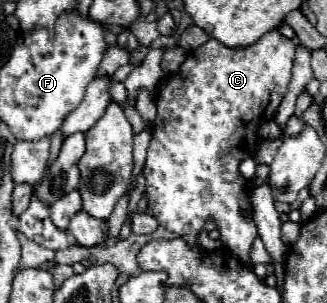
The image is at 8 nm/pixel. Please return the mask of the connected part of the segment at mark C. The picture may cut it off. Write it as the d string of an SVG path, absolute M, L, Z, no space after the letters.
M270 30L258 42L238 48L228 48L210 38L206 44L188 54L186 62L176 74L164 78L158 88L158 116L152 124L152 142L144 164L148 208L152 208L152 216L156 216L158 224L194 244L198 242L198 232L204 228L204 224L214 220L220 230L220 242L240 262L250 266L250 246L258 232L254 220L242 216L242 212L250 208L250 198L246 180L238 172L238 164L254 154L260 126L272 120L276 114L290 84L294 52L294 40L284 38L278 30Z

